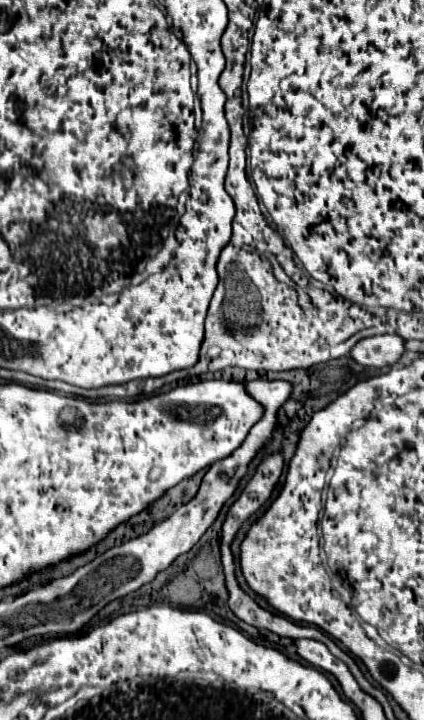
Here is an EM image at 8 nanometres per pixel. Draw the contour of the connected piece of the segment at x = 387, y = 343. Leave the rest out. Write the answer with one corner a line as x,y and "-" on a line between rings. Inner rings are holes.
384,334
384,336
370,336
362,338
352,350
350,358
358,362
360,366
374,366
382,368
392,362
396,362
404,352
404,338
396,334

